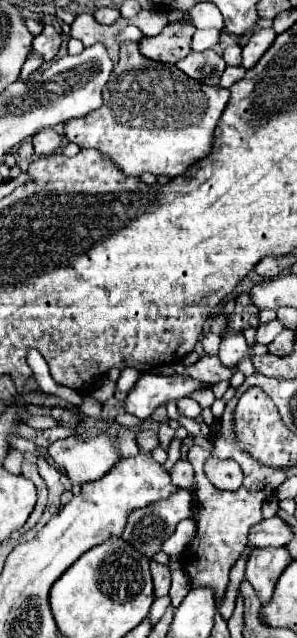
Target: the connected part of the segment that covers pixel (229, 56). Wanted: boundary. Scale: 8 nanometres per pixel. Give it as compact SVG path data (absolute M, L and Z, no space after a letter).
M229 45L223 51L223 59L227 65L241 65L241 47L239 45Z

